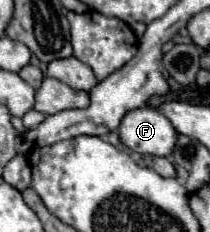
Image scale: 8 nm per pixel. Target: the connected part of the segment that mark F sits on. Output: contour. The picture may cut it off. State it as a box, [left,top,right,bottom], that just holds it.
[118,106,178,156]

